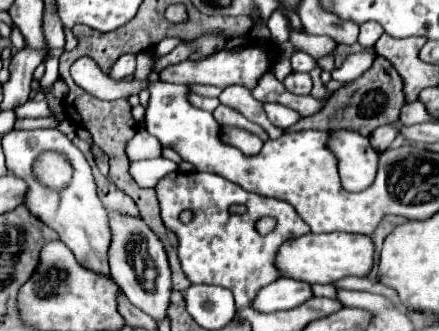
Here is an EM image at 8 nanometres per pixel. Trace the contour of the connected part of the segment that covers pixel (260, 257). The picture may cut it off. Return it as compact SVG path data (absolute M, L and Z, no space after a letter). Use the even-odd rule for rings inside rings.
M172 172L156 184L156 194L164 226L178 236L178 258L188 280L192 284L216 284L228 288L234 294L236 310L250 308L258 290L282 278L282 272L276 268L278 248L284 242L310 232L308 224L300 220L288 202L254 196L238 184L208 172ZM232 204L244 204L248 212L234 216L228 212ZM188 208L194 210L194 218L190 224L182 224L180 212ZM262 216L278 220L276 230L268 236L260 236L256 232L256 220Z

